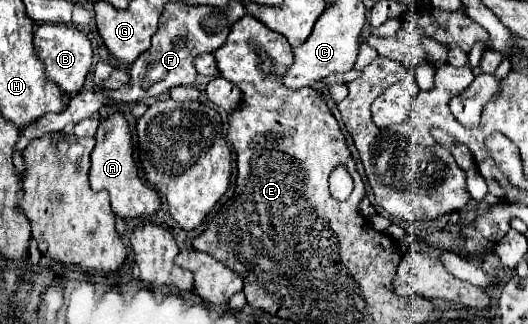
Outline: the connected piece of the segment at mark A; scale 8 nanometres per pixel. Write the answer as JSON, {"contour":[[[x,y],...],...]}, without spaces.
{"contour":[[[114,111],[110,117],[102,119],[96,131],[96,147],[92,149],[90,161],[92,161],[90,173],[88,173],[90,187],[94,191],[104,189],[110,193],[110,203],[112,203],[112,211],[116,213],[116,217],[122,217],[126,221],[140,219],[140,217],[148,219],[150,215],[158,211],[160,207],[158,193],[138,177],[138,167],[132,157],[132,137],[130,137],[130,129],[122,113]]]}

